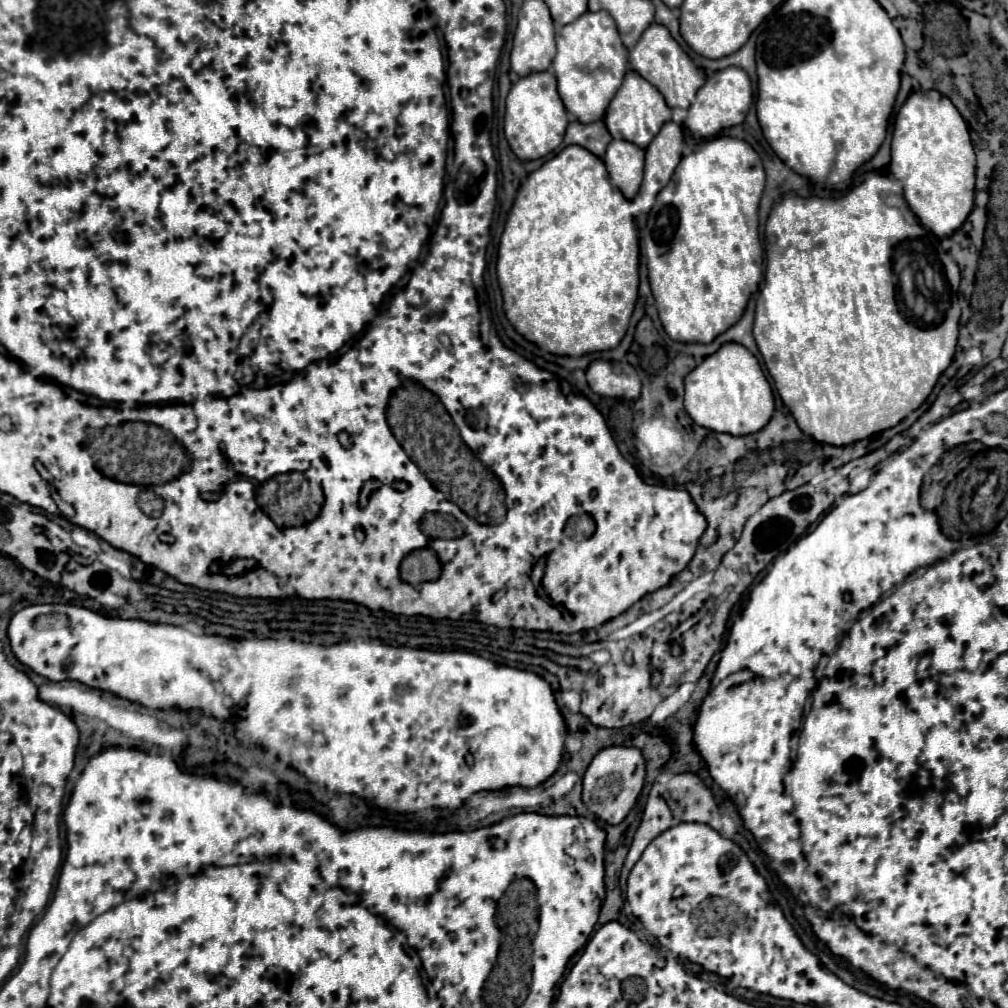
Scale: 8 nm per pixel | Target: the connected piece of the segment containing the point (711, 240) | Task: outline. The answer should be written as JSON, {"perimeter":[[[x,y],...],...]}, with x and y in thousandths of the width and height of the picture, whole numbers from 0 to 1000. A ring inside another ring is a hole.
{"perimeter":[[[712,135],[696,141],[688,151],[679,155],[665,181],[655,188],[637,228],[637,240],[653,313],[667,337],[704,341],[736,315],[742,296],[752,288],[756,278],[758,246],[752,234],[752,204],[759,180],[756,159],[744,143],[732,137]]]}

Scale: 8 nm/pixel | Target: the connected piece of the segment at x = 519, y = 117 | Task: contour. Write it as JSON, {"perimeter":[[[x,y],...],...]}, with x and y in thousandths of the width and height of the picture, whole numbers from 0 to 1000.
{"perimeter":[[[534,71],[526,73],[522,77],[516,77],[504,97],[502,97],[502,117],[500,117],[500,133],[508,147],[508,151],[514,155],[514,159],[532,159],[548,149],[552,149],[558,143],[560,131],[563,125],[563,113],[562,107],[554,95],[552,89],[552,77],[546,71]]]}

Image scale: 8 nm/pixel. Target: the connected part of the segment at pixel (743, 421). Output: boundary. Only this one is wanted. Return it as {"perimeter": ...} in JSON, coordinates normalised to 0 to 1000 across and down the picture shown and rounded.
{"perimeter":[[[728,339],[718,341],[710,351],[698,355],[681,375],[679,405],[685,415],[702,427],[718,429],[726,433],[740,433],[756,427],[768,411],[768,391],[756,369],[750,353]]]}

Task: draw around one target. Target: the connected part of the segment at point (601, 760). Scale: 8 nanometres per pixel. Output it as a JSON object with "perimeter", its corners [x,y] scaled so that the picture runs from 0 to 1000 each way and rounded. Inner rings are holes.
{"perimeter":[[[619,740],[599,742],[589,750],[579,768],[577,796],[597,815],[615,817],[631,798],[631,792],[639,780],[639,770],[641,770],[639,752],[633,742],[619,742]]]}

